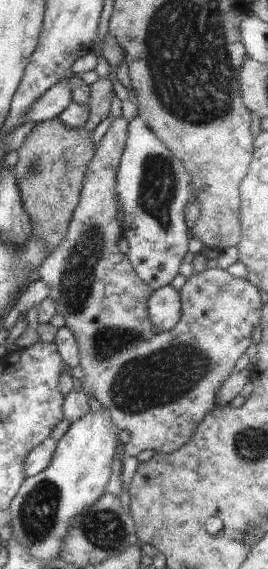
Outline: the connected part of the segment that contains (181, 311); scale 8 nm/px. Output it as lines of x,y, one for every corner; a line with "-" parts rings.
166,286
155,290
150,298
152,321
158,329
174,331
182,323
186,311
186,303
182,290

